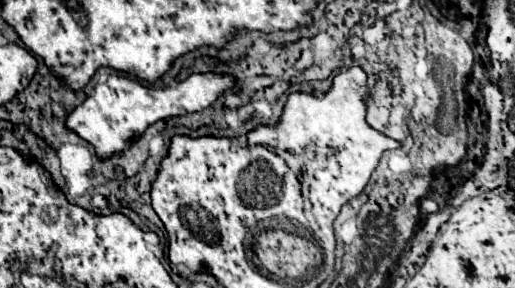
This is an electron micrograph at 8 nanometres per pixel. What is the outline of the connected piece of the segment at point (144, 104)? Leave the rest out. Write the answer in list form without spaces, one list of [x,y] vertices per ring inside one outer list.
[[[212,73],[190,75],[186,81],[166,89],[150,89],[126,77],[108,77],[106,83],[98,83],[94,87],[94,95],[90,95],[80,107],[76,107],[68,115],[66,129],[88,141],[94,147],[96,157],[106,161],[114,155],[124,153],[138,137],[144,135],[144,131],[152,123],[168,117],[202,111],[208,105],[212,105],[232,85],[234,79],[230,75],[212,75]]]

